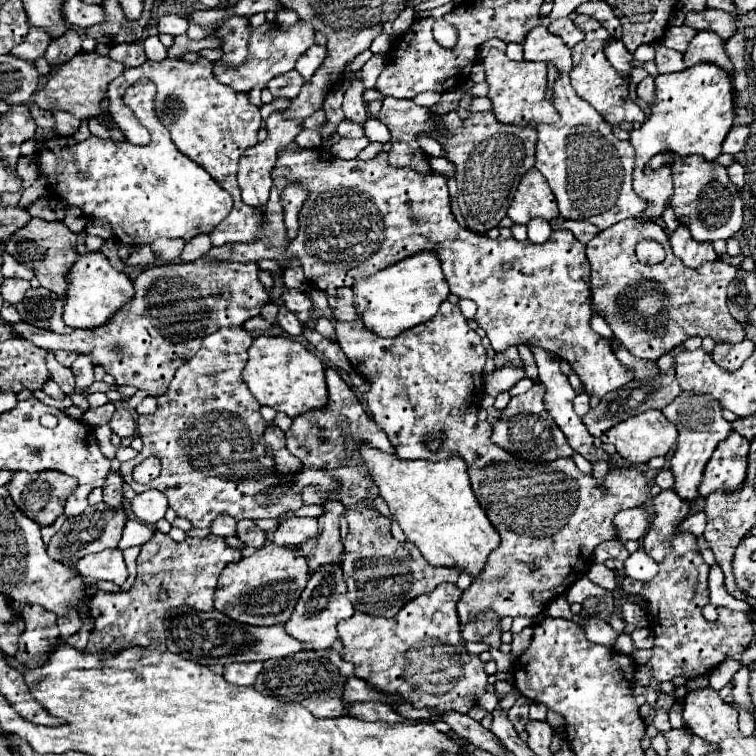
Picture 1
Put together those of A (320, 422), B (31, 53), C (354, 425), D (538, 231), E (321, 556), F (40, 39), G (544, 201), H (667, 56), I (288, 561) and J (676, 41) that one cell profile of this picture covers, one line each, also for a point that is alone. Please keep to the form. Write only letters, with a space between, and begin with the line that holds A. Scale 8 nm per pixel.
A C
B F
D
E
G
H
I
J

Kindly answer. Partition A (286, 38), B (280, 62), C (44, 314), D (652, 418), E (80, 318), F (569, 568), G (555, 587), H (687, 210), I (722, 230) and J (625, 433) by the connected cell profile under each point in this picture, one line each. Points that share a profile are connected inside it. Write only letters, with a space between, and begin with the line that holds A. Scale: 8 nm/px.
A B
C
D J
E
F G
H I

